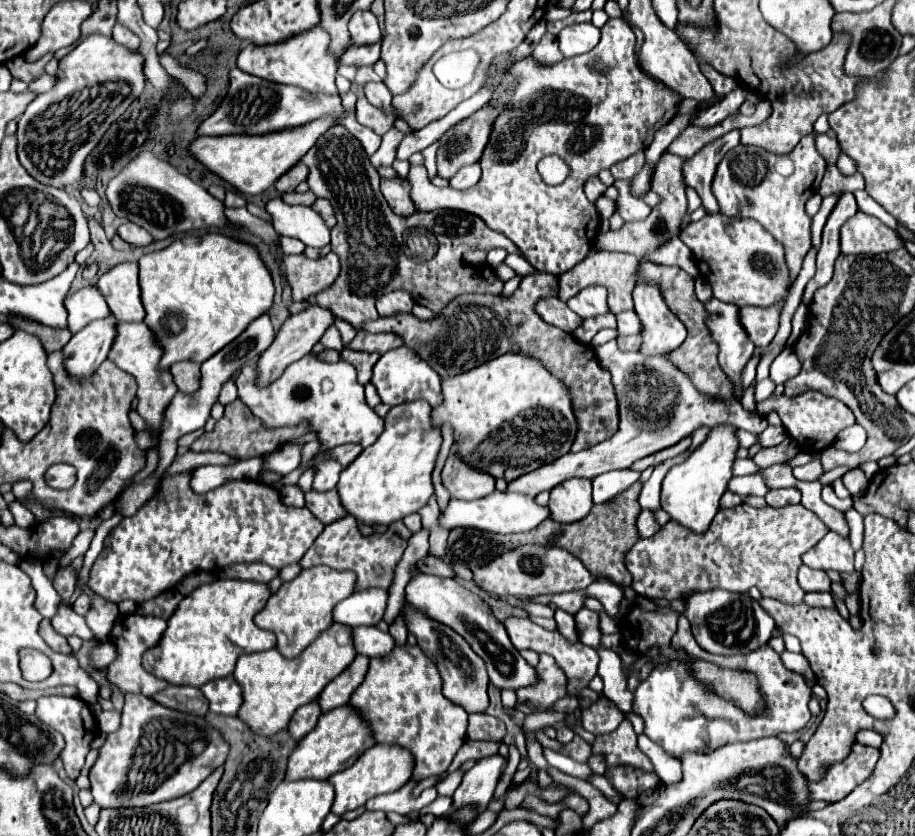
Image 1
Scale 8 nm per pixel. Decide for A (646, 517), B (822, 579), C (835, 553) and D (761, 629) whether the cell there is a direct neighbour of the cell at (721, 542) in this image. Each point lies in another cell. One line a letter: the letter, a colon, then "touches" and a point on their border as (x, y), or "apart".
A: touches (651, 535)
B: touches (798, 582)
C: touches (812, 547)
D: touches (716, 588)

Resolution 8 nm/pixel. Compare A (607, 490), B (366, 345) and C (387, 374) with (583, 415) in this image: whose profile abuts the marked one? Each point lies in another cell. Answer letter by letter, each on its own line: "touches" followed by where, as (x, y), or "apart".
A: apart
B: touches (383, 332)
C: touches (424, 360)

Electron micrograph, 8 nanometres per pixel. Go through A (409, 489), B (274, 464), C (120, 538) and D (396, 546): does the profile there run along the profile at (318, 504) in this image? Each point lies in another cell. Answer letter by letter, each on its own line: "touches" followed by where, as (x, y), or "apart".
A: touches (341, 501)
B: apart
C: touches (314, 515)
D: touches (336, 520)

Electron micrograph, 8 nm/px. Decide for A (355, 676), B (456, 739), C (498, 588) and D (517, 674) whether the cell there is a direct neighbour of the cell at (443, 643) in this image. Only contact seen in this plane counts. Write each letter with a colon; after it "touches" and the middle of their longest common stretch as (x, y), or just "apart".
A: apart
B: touches (441, 680)
C: apart
D: touches (456, 633)

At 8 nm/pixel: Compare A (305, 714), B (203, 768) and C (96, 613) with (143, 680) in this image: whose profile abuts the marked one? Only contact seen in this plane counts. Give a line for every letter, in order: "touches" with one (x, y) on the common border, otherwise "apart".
A: apart
B: touches (139, 693)
C: touches (112, 627)

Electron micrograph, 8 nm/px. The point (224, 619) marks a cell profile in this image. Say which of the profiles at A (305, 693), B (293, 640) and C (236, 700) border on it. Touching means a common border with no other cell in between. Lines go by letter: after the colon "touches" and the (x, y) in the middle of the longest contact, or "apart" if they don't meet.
A: touches (249, 653)
B: touches (264, 628)
C: touches (215, 679)

